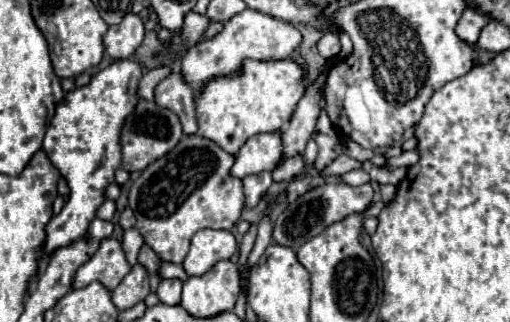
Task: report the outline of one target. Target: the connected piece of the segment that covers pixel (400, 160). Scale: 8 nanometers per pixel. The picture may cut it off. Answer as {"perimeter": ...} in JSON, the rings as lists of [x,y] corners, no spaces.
{"perimeter":[[[413,149],[413,151],[403,151],[399,157],[391,157],[387,159],[387,169],[395,169],[395,167],[411,167],[413,163],[417,163],[419,159],[419,151]]]}

